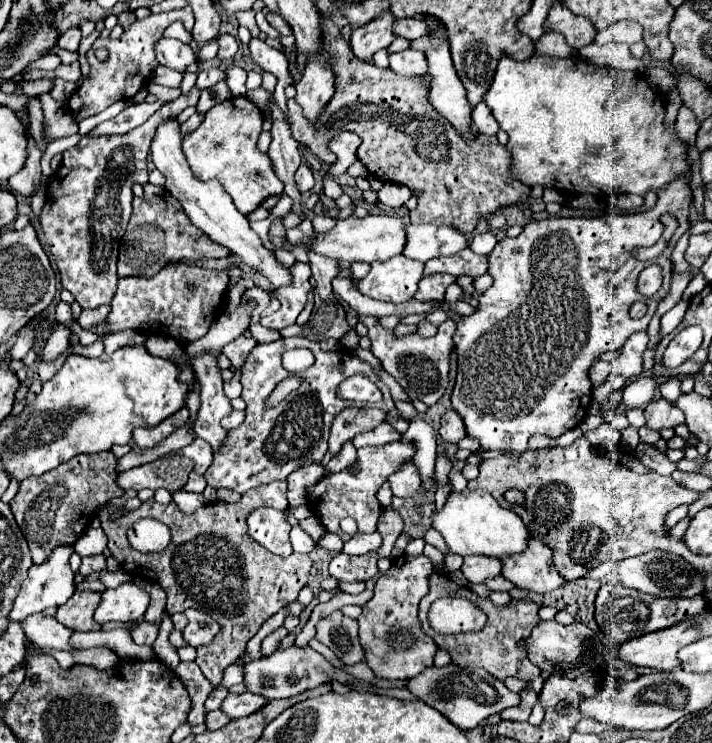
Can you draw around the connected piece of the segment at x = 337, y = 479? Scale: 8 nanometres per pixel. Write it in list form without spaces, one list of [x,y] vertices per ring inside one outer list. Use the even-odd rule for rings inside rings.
[[[390,442],[386,446],[366,446],[366,448],[360,448],[358,450],[358,466],[360,466],[360,472],[358,474],[350,474],[348,470],[342,470],[338,474],[330,474],[330,476],[324,476],[318,484],[314,484],[314,488],[310,488],[308,496],[310,496],[310,506],[314,508],[314,512],[318,514],[320,522],[324,524],[324,528],[328,532],[334,532],[342,538],[342,542],[348,542],[352,536],[342,532],[340,528],[340,522],[346,518],[346,516],[352,516],[358,524],[358,532],[360,534],[370,534],[376,530],[376,522],[378,522],[378,516],[382,512],[382,506],[378,504],[376,500],[376,490],[388,480],[388,476],[392,472],[396,472],[402,464],[406,462],[412,462],[414,460],[414,454],[416,454],[416,448],[412,442]]]

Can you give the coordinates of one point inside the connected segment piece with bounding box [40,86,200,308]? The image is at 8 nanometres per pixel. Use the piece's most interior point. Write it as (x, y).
(88, 204)

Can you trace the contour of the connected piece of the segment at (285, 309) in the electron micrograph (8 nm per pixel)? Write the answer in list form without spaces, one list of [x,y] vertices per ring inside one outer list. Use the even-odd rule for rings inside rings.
[[[296,262],[292,266],[292,272],[294,272],[294,284],[290,288],[274,290],[278,300],[282,302],[280,310],[270,314],[270,316],[266,316],[266,318],[260,318],[262,326],[272,328],[272,330],[282,330],[286,326],[292,326],[296,322],[298,314],[304,310],[306,296],[312,290],[312,286],[308,282],[312,272],[310,272],[308,264],[300,264],[300,262]]]

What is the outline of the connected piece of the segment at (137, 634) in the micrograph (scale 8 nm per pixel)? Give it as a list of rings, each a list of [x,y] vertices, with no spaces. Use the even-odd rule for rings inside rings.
[[[142,621],[132,632],[132,639],[138,645],[152,646],[159,633],[159,625]]]

